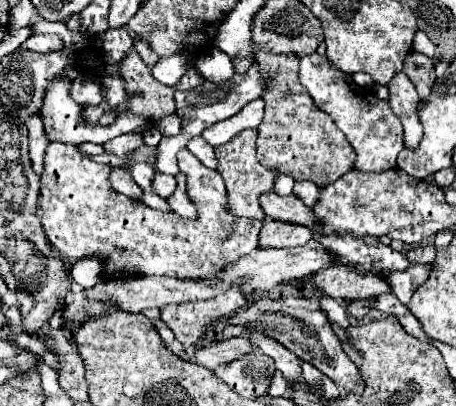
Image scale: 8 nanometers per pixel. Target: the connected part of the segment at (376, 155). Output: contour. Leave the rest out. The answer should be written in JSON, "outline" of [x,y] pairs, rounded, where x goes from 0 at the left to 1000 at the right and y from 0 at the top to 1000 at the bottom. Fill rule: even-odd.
{"outline":[[[686,131],[678,140],[664,140],[656,155],[660,175],[660,204],[669,209],[673,229],[691,249],[691,259],[713,273],[730,303],[752,323],[757,342],[783,377],[783,421],[844,421],[866,411],[866,392],[875,372],[888,362],[884,352],[884,308],[853,278],[849,249],[836,249],[831,239],[818,234],[818,224],[800,219],[800,229],[779,229],[761,200],[752,200],[752,175],[730,160],[717,135]],[[844,401],[844,406],[840,406]]]}

